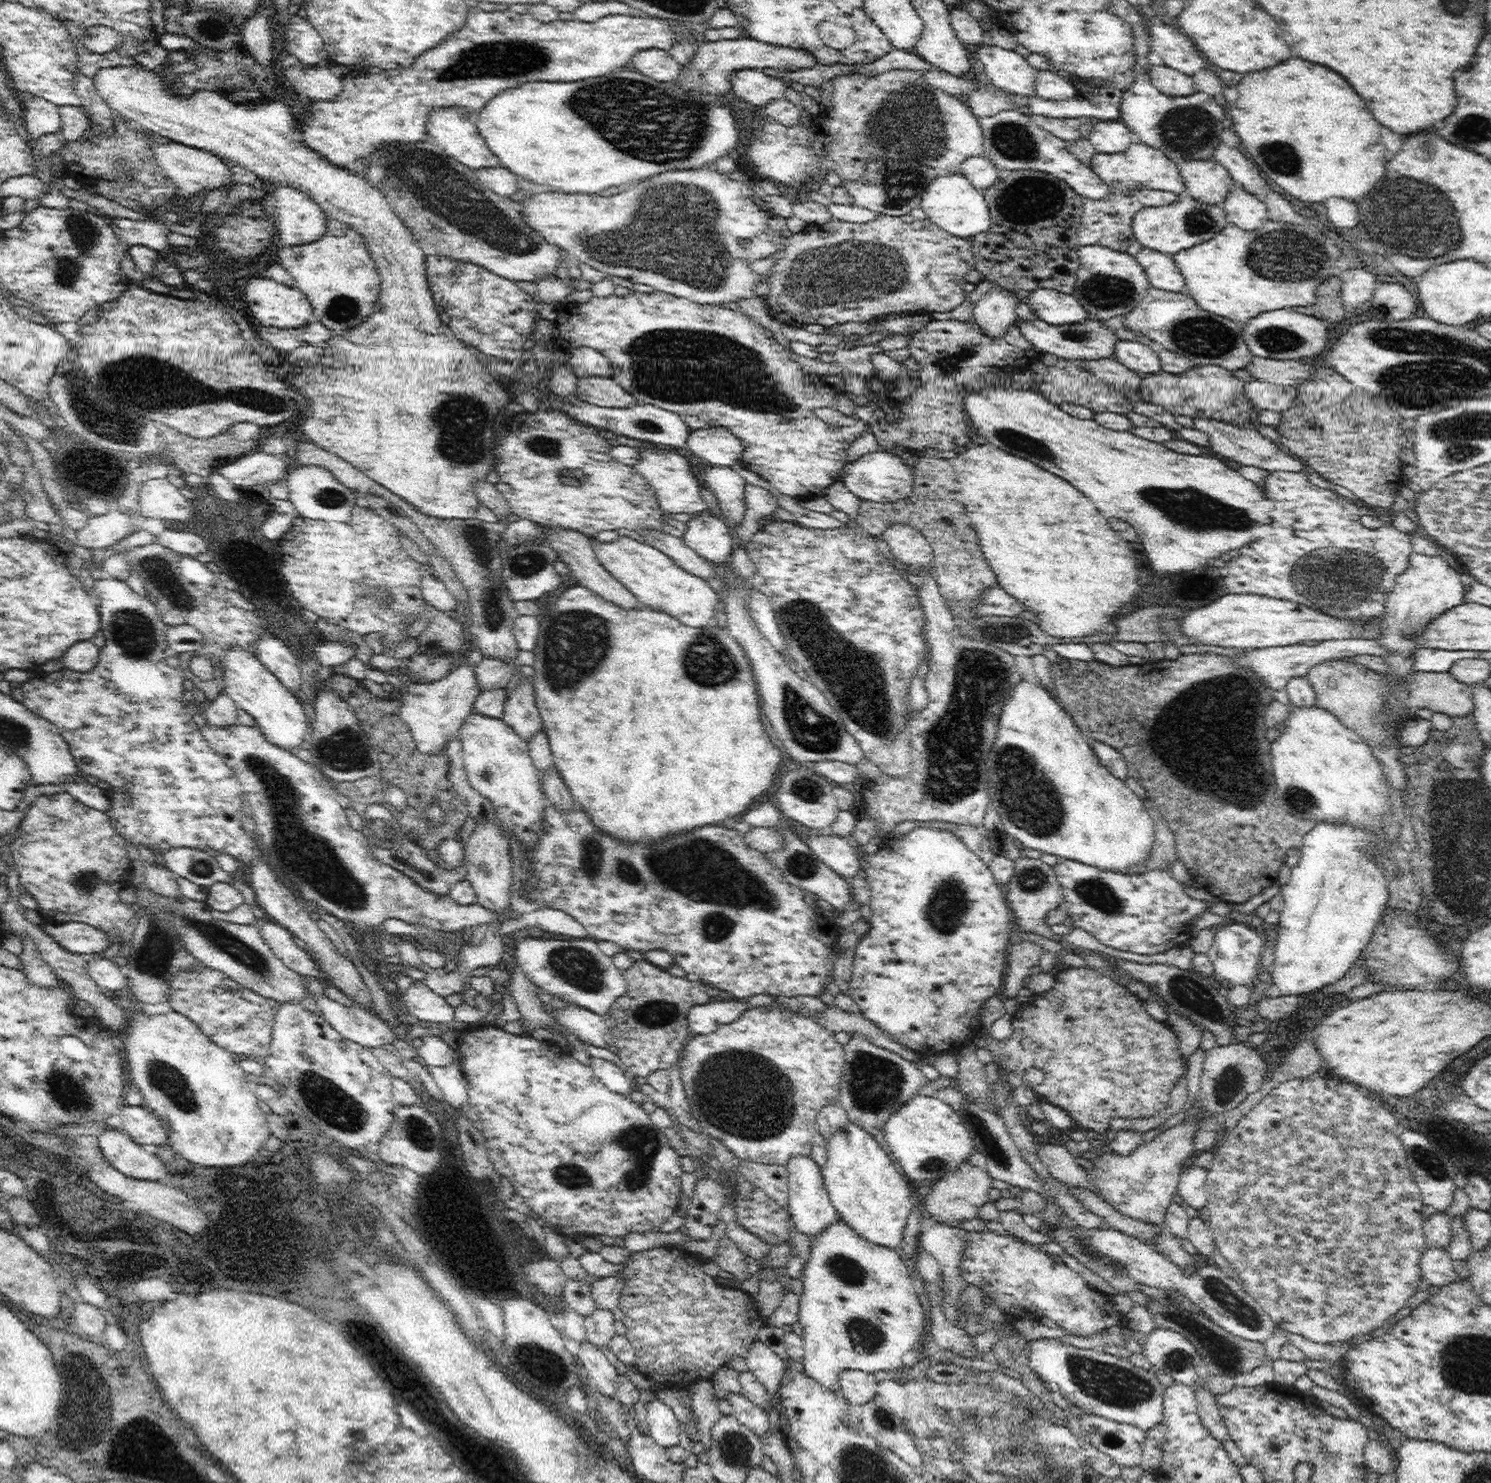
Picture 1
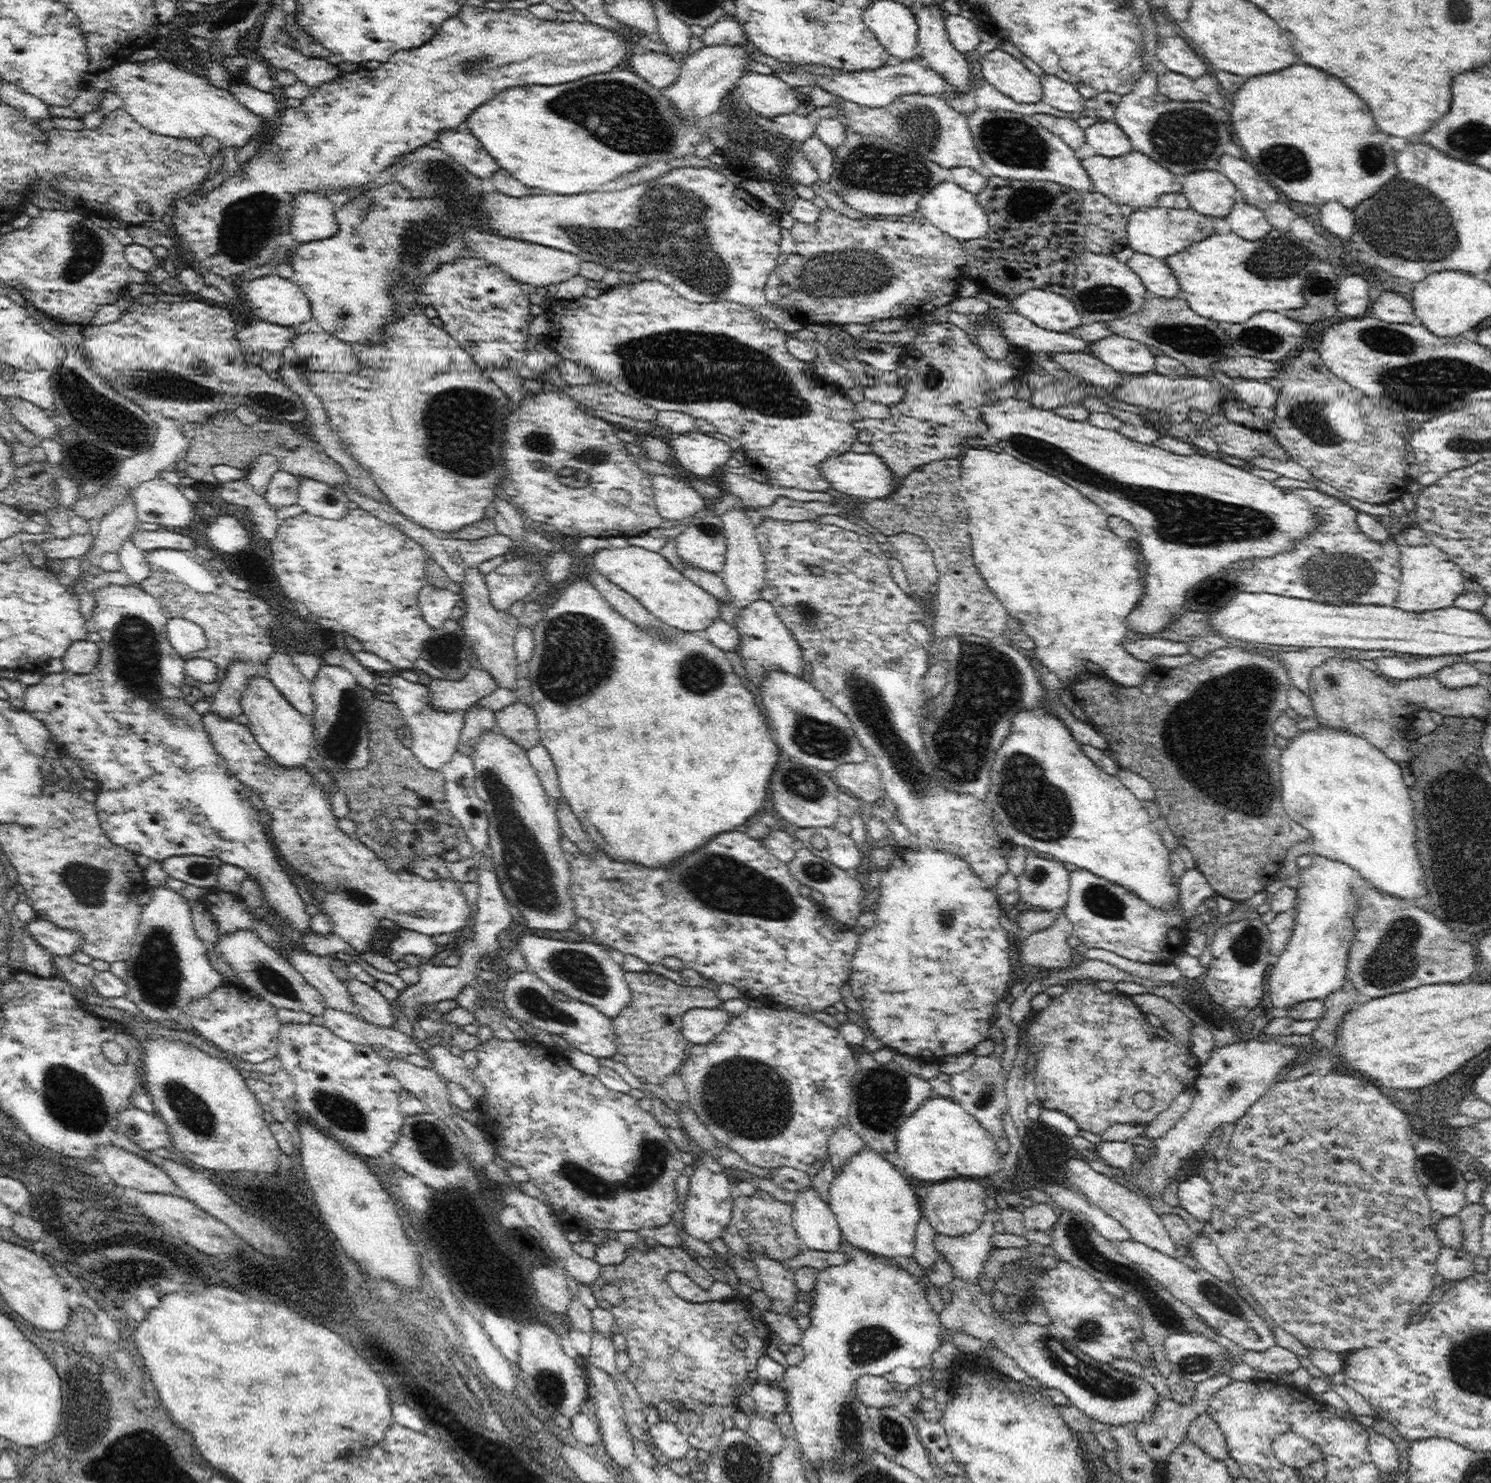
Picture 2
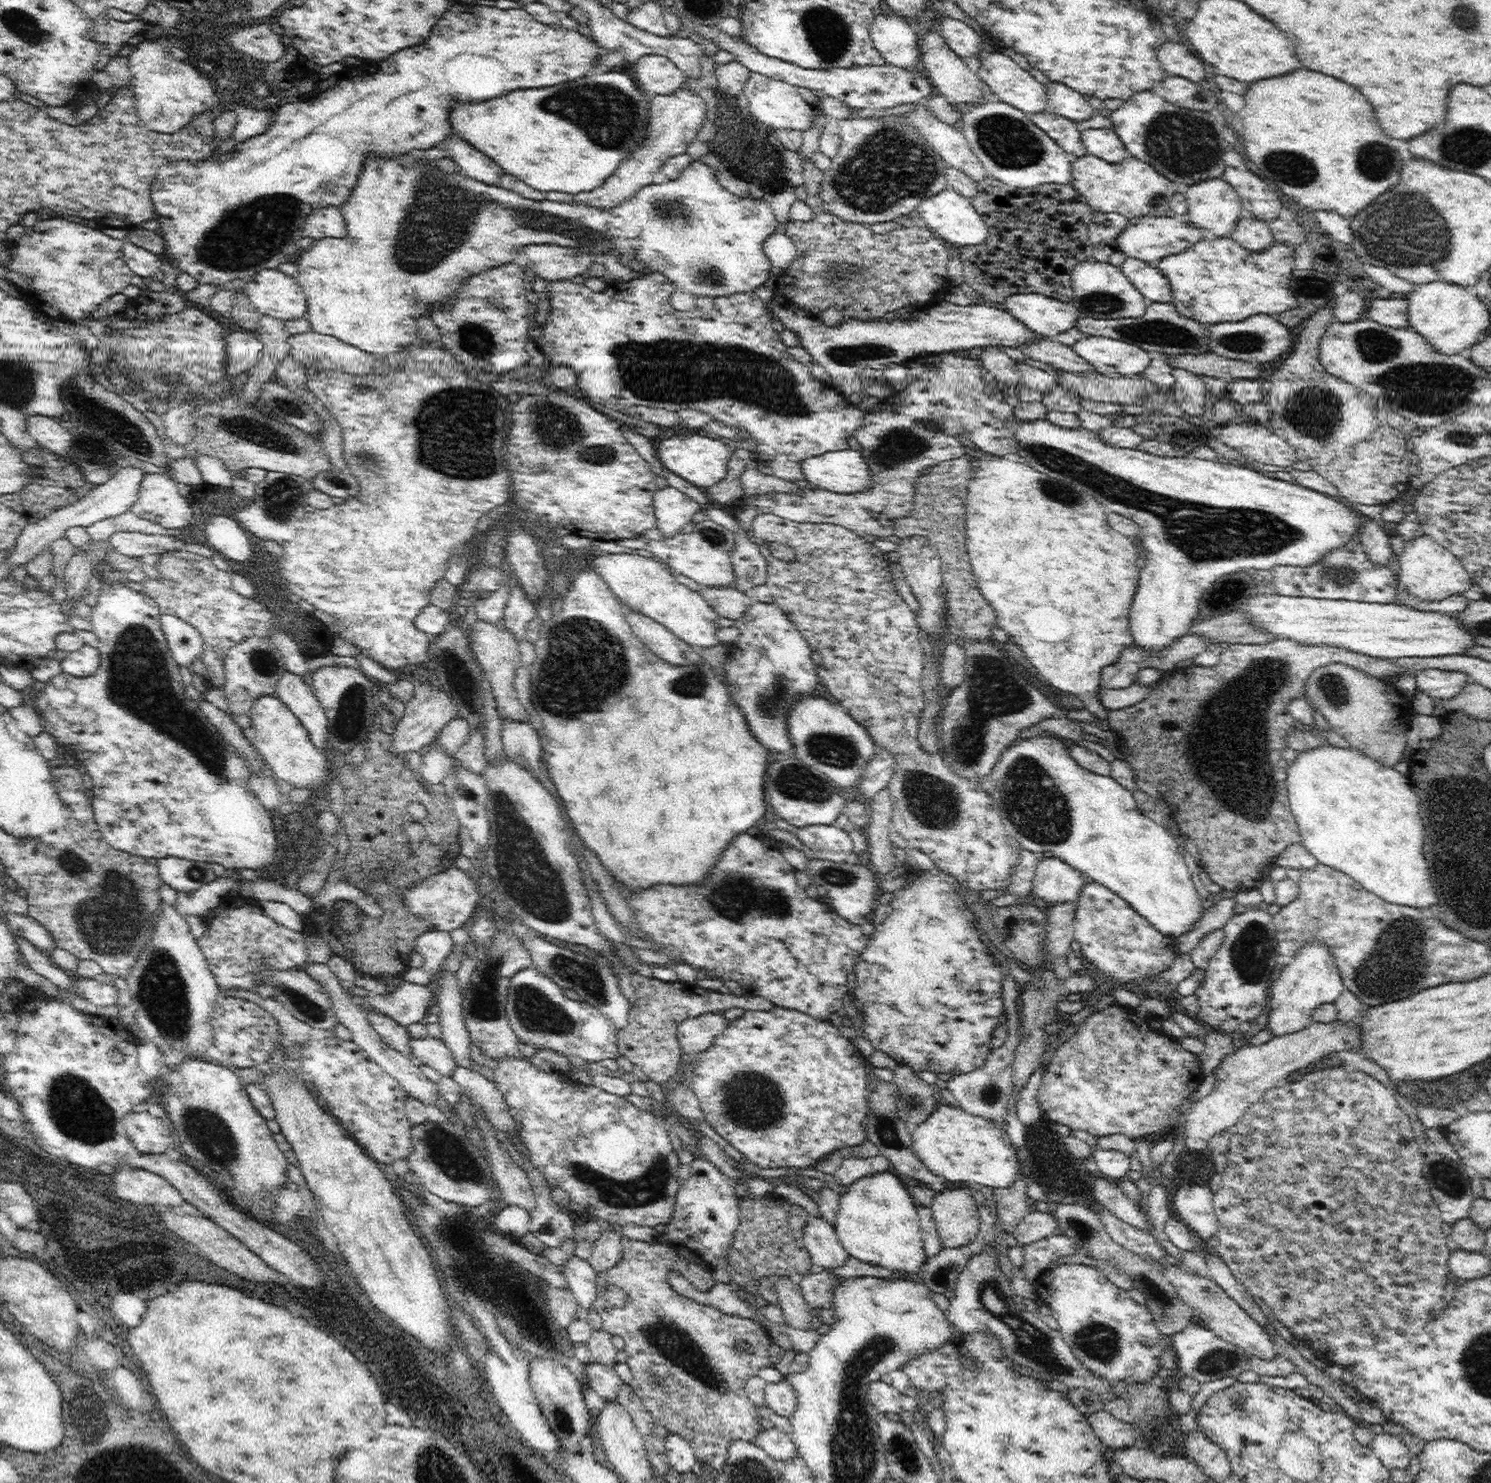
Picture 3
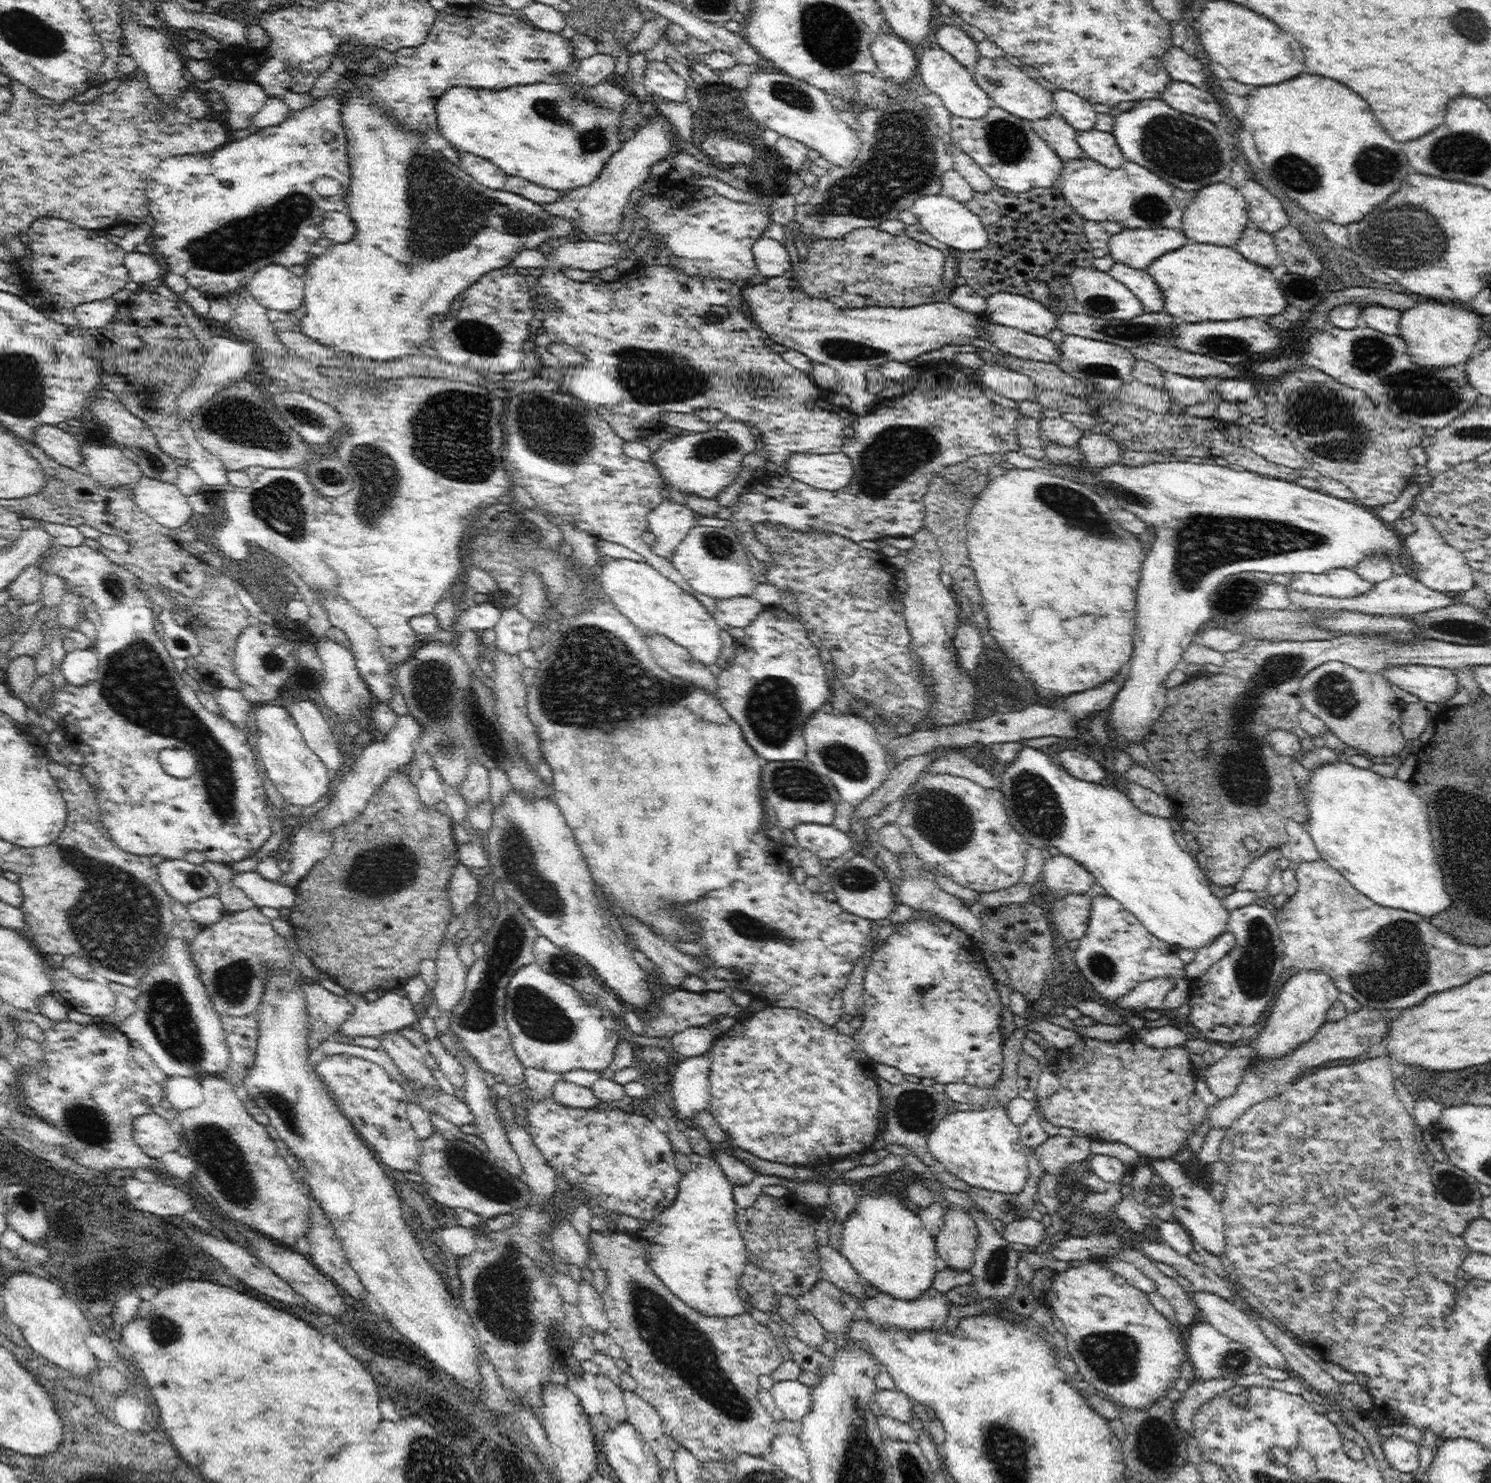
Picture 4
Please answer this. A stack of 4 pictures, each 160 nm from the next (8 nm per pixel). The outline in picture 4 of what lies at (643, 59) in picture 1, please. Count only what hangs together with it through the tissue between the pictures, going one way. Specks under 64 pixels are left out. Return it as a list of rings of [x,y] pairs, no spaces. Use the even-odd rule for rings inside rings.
[[[650,61],[647,64],[643,86],[650,93],[674,102],[682,102],[690,94],[684,79],[665,61]]]

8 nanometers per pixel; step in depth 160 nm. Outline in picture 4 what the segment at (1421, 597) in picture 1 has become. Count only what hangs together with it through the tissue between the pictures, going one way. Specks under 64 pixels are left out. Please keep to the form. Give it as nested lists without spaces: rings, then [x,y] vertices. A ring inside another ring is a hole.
[[[1423,510],[1412,511],[1409,517],[1415,529],[1404,536],[1405,545],[1417,565],[1417,577],[1422,584],[1438,592],[1461,592],[1470,590],[1475,585],[1473,570],[1462,550],[1452,546],[1447,538],[1432,523]]]

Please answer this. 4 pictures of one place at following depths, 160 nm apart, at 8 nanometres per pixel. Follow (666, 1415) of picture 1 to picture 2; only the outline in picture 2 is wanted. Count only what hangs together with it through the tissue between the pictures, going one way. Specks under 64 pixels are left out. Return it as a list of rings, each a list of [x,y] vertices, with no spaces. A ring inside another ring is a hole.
[[[660,1421],[650,1427],[658,1450],[661,1450],[672,1461],[685,1459],[690,1450],[689,1441],[681,1435],[676,1425]]]

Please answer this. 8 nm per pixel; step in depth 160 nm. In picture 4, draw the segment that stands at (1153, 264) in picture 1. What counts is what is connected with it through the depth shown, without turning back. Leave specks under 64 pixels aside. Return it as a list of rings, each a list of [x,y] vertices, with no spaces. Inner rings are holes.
[[[1114,263],[1107,273],[1110,278],[1132,291],[1132,294],[1140,301],[1144,312],[1164,312],[1164,301],[1160,289],[1156,288],[1156,283],[1152,281],[1152,277],[1148,275],[1146,269],[1134,270],[1128,266]]]

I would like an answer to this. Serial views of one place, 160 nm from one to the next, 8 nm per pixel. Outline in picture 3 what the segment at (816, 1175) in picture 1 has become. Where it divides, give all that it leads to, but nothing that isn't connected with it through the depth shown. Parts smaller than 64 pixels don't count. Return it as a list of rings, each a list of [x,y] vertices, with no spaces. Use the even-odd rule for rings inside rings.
[[[811,1216],[804,1242],[813,1264],[830,1272],[844,1268],[851,1257],[840,1244],[836,1229],[822,1217]]]

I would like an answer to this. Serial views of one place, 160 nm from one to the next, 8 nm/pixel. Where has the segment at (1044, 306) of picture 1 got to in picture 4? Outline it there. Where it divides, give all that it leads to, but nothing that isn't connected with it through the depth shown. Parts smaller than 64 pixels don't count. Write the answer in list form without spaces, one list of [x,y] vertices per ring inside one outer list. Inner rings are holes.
[[[996,292],[985,298],[983,316],[996,324],[1025,330],[1036,336],[1043,336],[1054,329],[1054,316],[1044,306],[1029,298]]]

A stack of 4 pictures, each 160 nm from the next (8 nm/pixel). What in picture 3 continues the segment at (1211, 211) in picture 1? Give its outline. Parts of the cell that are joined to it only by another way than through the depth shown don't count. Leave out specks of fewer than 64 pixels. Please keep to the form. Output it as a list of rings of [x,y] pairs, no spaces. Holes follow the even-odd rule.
[[[1185,216],[1132,219],[1116,236],[1116,250],[1128,258],[1152,264],[1169,254],[1178,254],[1201,239],[1200,229],[1192,228]]]

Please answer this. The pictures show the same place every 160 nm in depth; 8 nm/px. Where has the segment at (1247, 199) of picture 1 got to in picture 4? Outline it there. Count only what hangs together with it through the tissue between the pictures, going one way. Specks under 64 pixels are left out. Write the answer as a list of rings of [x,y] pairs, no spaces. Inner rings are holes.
[[[1252,221],[1248,223],[1236,249],[1242,257],[1269,271],[1280,265],[1277,246],[1272,235],[1262,232]]]

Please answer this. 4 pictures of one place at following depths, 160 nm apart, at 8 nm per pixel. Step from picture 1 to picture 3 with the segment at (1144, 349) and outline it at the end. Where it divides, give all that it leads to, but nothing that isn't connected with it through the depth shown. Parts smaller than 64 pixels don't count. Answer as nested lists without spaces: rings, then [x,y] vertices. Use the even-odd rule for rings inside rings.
[[[1082,336],[1072,345],[1094,374],[1110,378],[1138,378],[1152,357],[1133,344],[1104,337]]]

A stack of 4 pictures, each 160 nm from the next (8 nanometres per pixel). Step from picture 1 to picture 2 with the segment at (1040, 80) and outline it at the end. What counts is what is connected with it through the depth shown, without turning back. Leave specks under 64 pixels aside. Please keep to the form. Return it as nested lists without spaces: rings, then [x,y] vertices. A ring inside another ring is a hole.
[[[1044,75],[1040,79],[1043,86],[1043,101],[1057,110],[1057,116],[1077,117],[1086,110],[1088,100],[1076,85],[1052,75]]]

